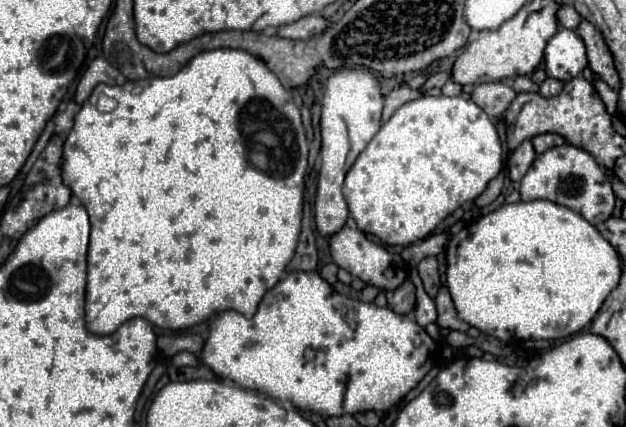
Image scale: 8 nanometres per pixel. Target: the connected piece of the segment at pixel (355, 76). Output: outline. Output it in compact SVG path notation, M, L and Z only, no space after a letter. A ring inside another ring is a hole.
M365 67L337 71L325 81L323 107L321 107L321 171L319 171L317 197L315 197L315 225L317 231L325 237L337 233L345 225L345 219L349 215L345 197L341 193L343 179L345 179L345 157L349 153L347 163L351 167L357 155L367 147L367 143L379 131L383 101L385 97L381 91L381 81L373 71Z

